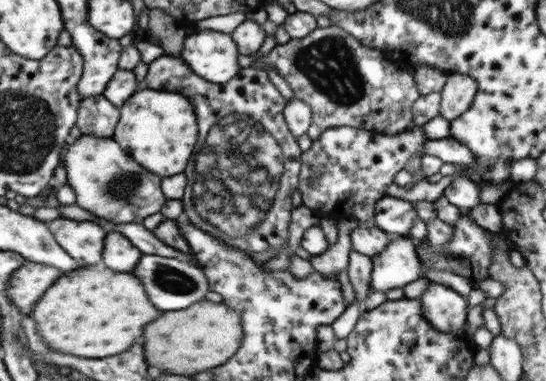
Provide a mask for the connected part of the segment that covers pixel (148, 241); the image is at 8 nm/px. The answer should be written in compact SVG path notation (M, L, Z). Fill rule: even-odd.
M114 223L114 229L120 231L122 235L126 235L126 237L130 239L130 243L136 245L136 247L138 247L142 253L146 253L146 255L174 258L187 262L190 265L201 267L198 266L198 260L196 260L196 256L192 255L192 253L184 254L172 247L168 247L168 245L165 245L162 241L158 241L158 239L154 237L154 233L148 231L144 225L138 225L138 223Z

